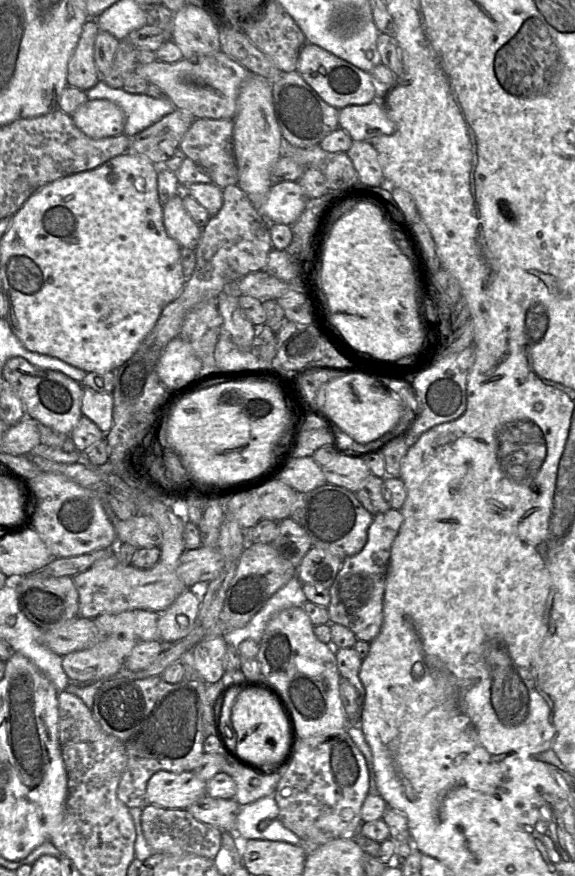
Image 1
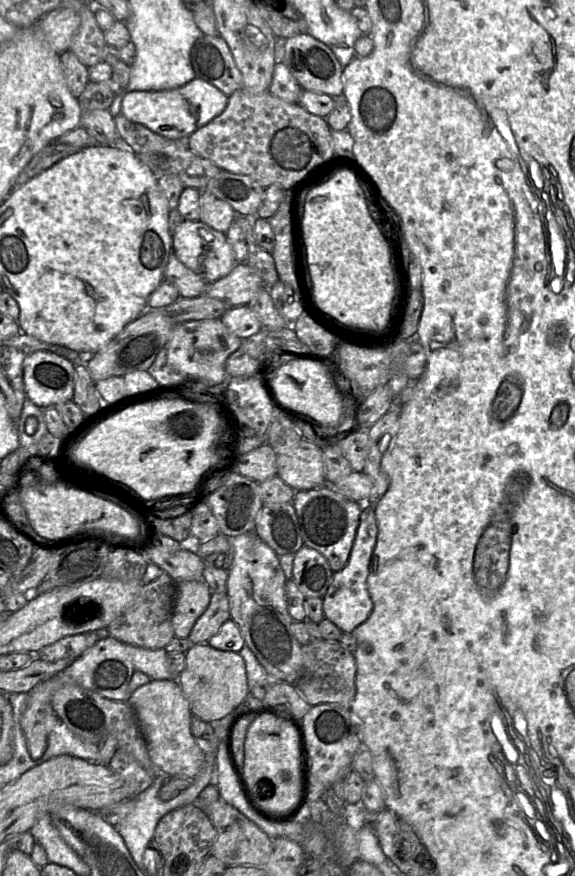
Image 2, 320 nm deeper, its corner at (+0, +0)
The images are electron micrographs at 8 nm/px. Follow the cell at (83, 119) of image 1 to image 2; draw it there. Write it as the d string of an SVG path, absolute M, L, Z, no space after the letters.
M194 78L183 86L162 91L131 91L121 101L125 118L171 140L186 141L197 129L220 115L226 108L228 96L207 81Z

